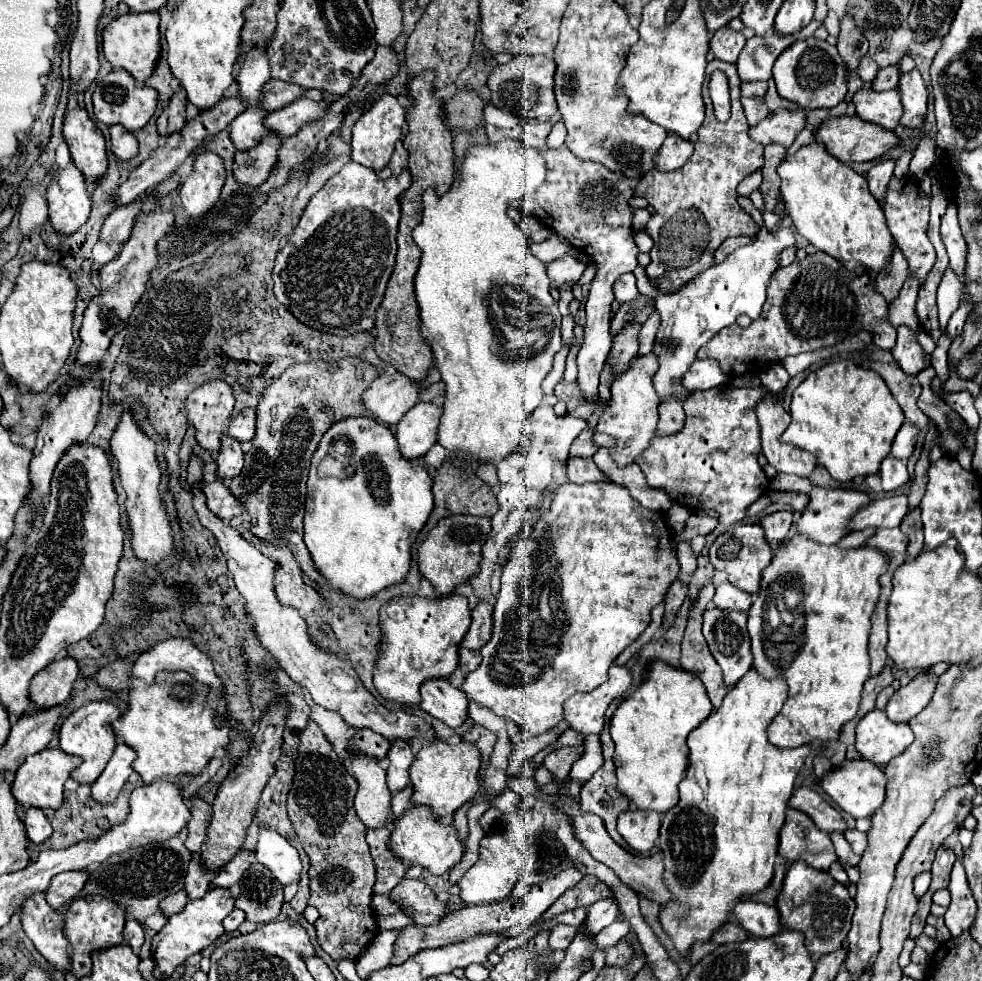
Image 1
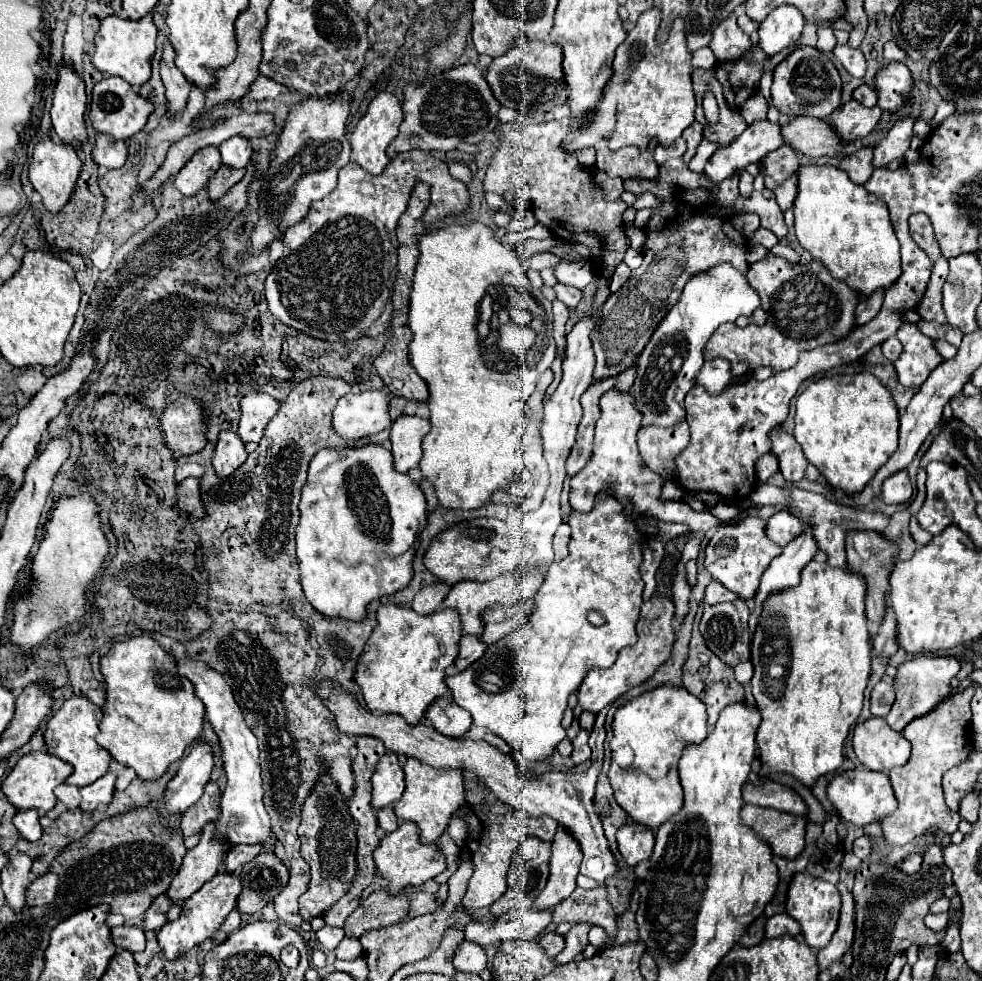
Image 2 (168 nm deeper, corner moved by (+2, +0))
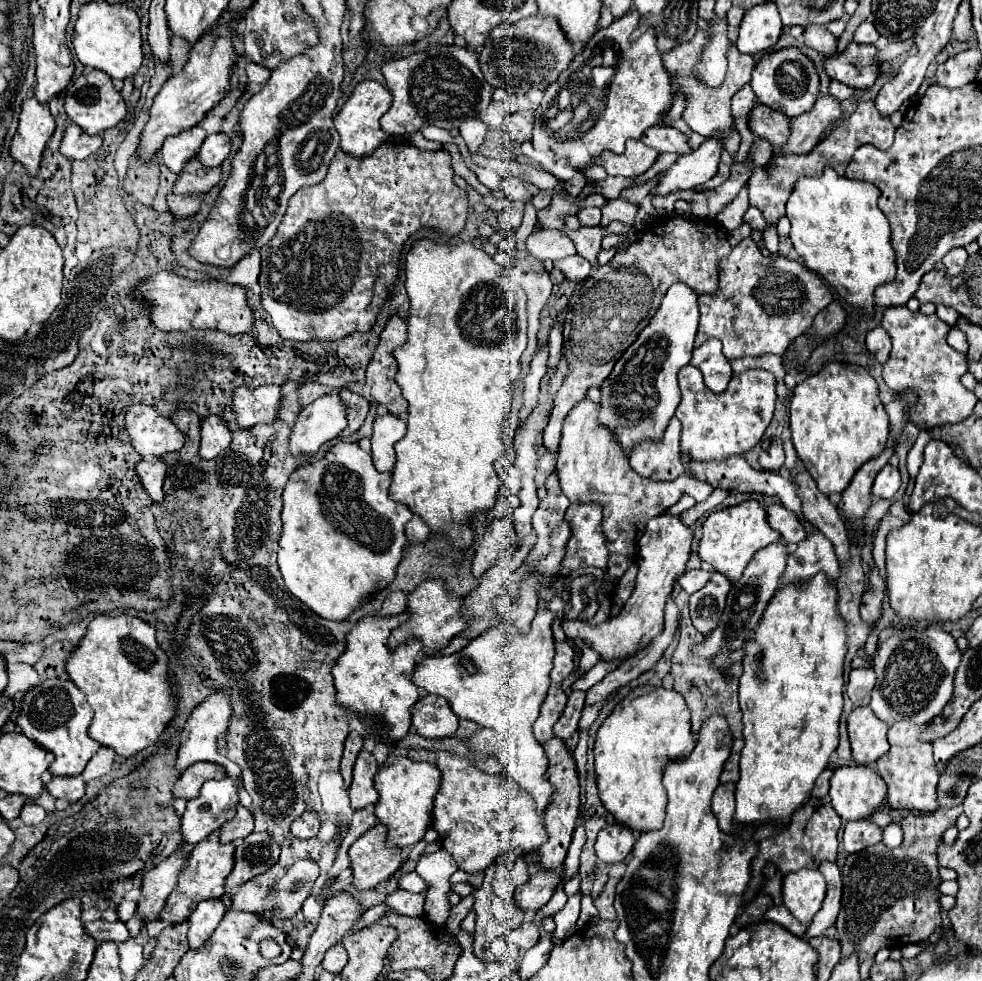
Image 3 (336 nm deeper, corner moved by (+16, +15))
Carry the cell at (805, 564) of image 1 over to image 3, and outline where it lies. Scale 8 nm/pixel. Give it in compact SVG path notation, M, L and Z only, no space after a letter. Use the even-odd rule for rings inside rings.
M824 572L812 576L808 582L792 582L788 586L778 588L774 598L770 600L768 608L764 610L758 628L754 630L752 642L748 640L744 644L744 674L740 676L740 708L742 708L742 722L744 722L744 748L740 758L740 780L736 784L736 822L742 824L764 824L764 822L776 822L776 820L788 820L788 816L794 814L794 810L804 804L810 798L810 790L814 786L814 780L818 774L828 766L830 754L838 746L838 720L842 716L842 690L844 690L844 658L848 652L848 634L846 634L846 620L838 612L838 590L836 582L828 580Z

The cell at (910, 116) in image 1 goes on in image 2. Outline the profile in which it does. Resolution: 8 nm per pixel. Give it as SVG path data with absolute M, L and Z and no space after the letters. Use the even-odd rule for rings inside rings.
M884 63L872 81L878 91L878 107L882 111L898 111L908 101L912 85L912 75L904 63Z

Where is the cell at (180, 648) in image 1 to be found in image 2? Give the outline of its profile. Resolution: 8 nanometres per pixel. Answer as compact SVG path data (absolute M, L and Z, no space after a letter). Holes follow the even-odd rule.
M182 659L178 661L178 669L184 677L188 677L194 683L196 695L206 707L206 717L212 723L214 731L220 737L222 745L222 761L224 771L228 777L228 785L222 793L222 799L218 803L220 817L214 821L214 831L220 839L224 839L230 845L238 843L264 843L266 849L274 851L272 847L272 829L270 829L270 817L262 805L262 779L260 779L260 761L258 761L258 743L252 735L252 731L246 727L244 715L234 701L234 695L230 691L230 685L222 679L218 671L210 671L210 667L204 667L198 661Z

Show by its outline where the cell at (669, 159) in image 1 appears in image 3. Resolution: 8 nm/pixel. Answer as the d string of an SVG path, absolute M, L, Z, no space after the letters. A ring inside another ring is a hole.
M656 124L654 128L648 128L648 132L644 132L644 136L640 140L646 146L656 148L658 152L682 152L682 154L690 152L690 148L686 144L686 136L670 126Z

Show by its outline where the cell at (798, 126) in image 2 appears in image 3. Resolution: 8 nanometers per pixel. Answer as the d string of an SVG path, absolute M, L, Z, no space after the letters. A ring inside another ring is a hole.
M756 104L750 114L750 130L772 146L784 146L790 136L790 118L764 104Z

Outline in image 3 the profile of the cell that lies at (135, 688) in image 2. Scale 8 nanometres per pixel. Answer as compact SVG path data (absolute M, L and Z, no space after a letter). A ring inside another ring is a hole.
M96 616L90 622L84 640L66 662L66 670L74 684L86 694L86 700L94 710L88 734L102 746L112 748L120 756L130 758L146 746L156 744L160 734L166 730L168 722L178 712L178 694L174 692L174 686L168 676L168 656L156 642L156 628L136 616Z

